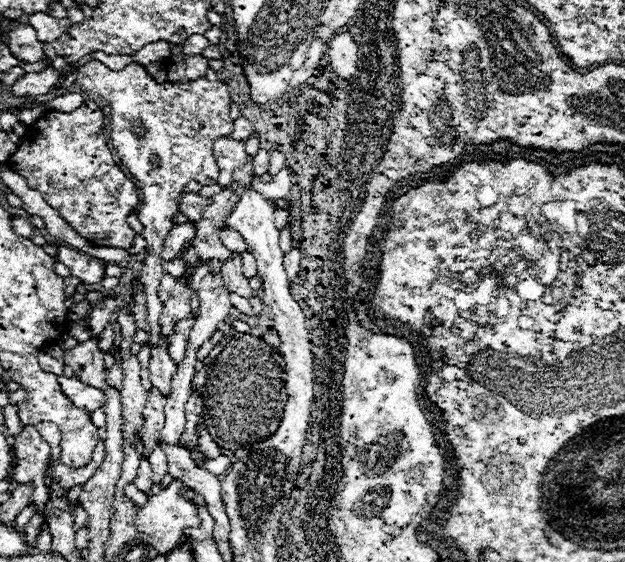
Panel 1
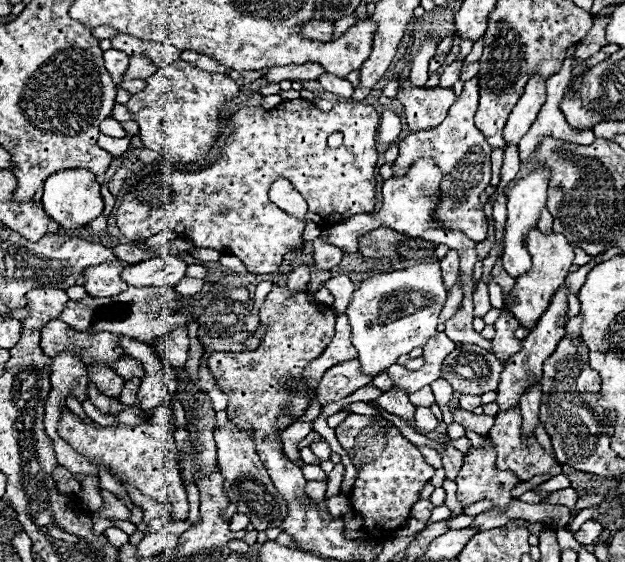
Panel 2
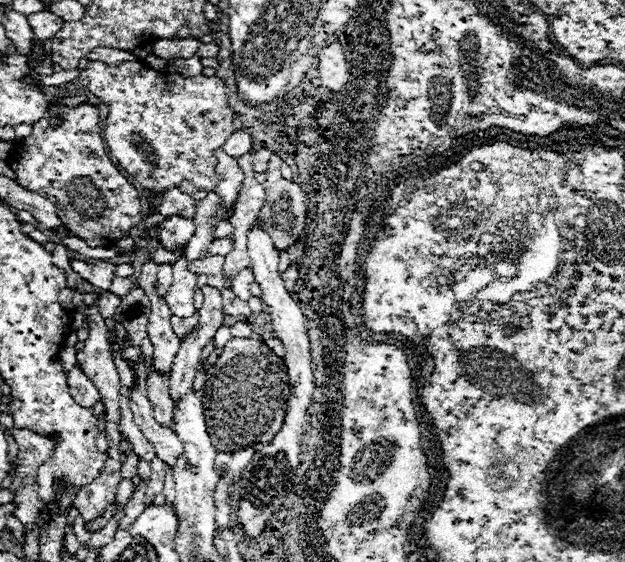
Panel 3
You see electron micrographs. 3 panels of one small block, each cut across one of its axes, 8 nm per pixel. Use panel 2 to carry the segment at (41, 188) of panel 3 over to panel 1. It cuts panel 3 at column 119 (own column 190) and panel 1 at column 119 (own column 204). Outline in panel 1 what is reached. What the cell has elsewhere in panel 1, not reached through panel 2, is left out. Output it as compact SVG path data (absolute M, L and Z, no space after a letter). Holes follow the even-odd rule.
M92 100L82 102L72 112L48 110L46 116L38 120L38 124L28 126L26 134L20 138L18 150L8 158L6 166L18 172L20 176L24 176L30 188L42 192L42 198L52 208L56 208L56 212L88 242L97 246L108 245L114 248L124 248L124 250L132 246L136 232L128 226L126 216L130 214L130 210L136 210L136 206L140 204L138 190L134 182L126 178L126 174L114 162L114 156L110 154L110 148L106 144L104 114Z

